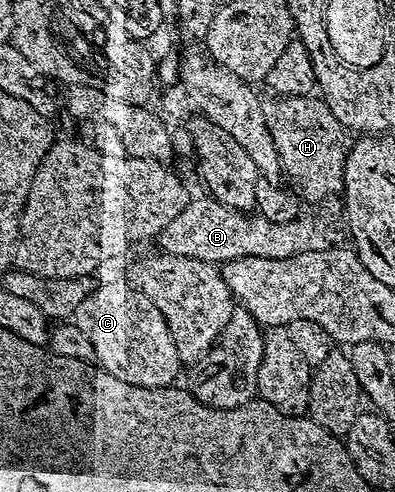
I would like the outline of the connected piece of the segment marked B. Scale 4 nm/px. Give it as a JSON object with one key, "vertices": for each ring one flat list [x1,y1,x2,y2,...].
{"vertices":[[203,195,201,199,188,200,179,216,160,232,157,239,164,254,196,259,201,265,222,265,239,258,295,257,299,253,314,253,315,250,327,250,331,247,329,235,317,219,299,215,285,223,269,222,260,215,251,216,232,211,207,195]]}

